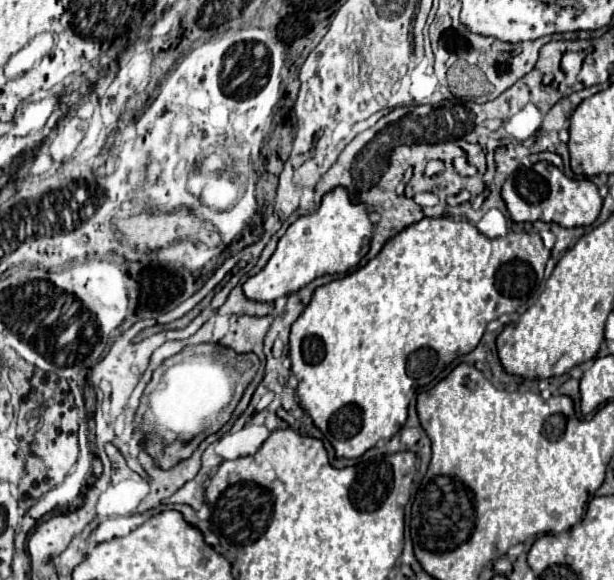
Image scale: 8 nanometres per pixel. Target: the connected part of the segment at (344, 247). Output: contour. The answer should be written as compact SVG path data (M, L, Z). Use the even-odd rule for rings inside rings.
M333 188L333 192L327 192L319 204L319 208L307 216L297 218L281 236L273 256L267 260L267 264L261 268L261 272L253 274L245 284L245 296L257 302L275 302L277 298L281 298L283 294L293 294L299 288L303 288L305 284L309 284L313 278L323 276L323 274L339 274L339 272L347 272L351 268L355 268L361 258L369 252L371 246L371 238L373 238L373 222L369 218L369 210L365 208L365 204L353 204L349 190L347 188Z

